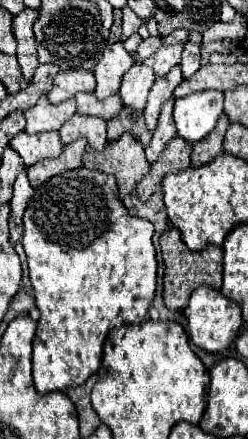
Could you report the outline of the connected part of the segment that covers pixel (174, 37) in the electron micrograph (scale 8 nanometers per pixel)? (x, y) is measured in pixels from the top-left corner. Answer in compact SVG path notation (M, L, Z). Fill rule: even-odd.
M175 30L171 32L169 36L163 38L163 44L169 46L169 44L185 44L189 40L189 30Z

